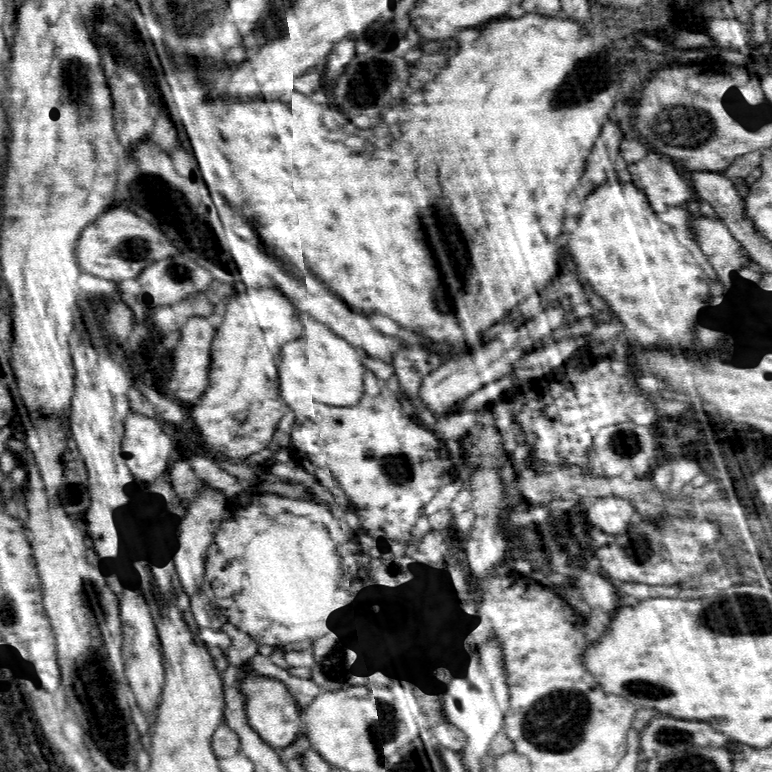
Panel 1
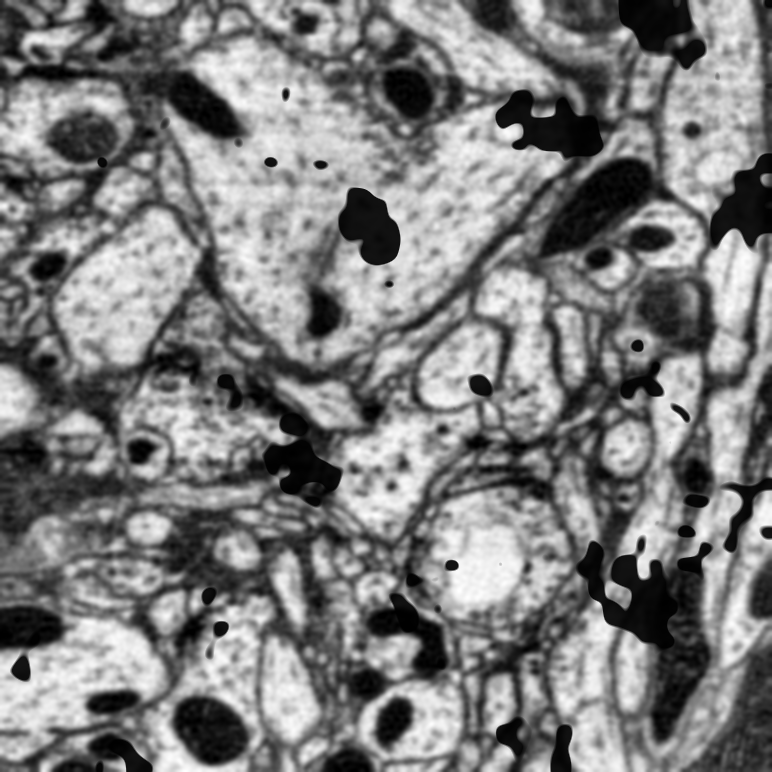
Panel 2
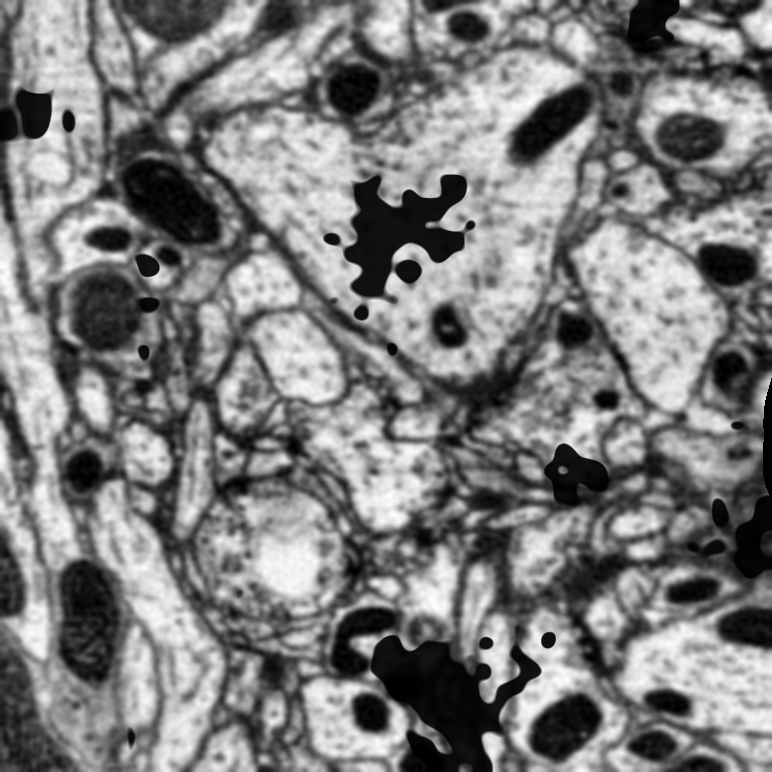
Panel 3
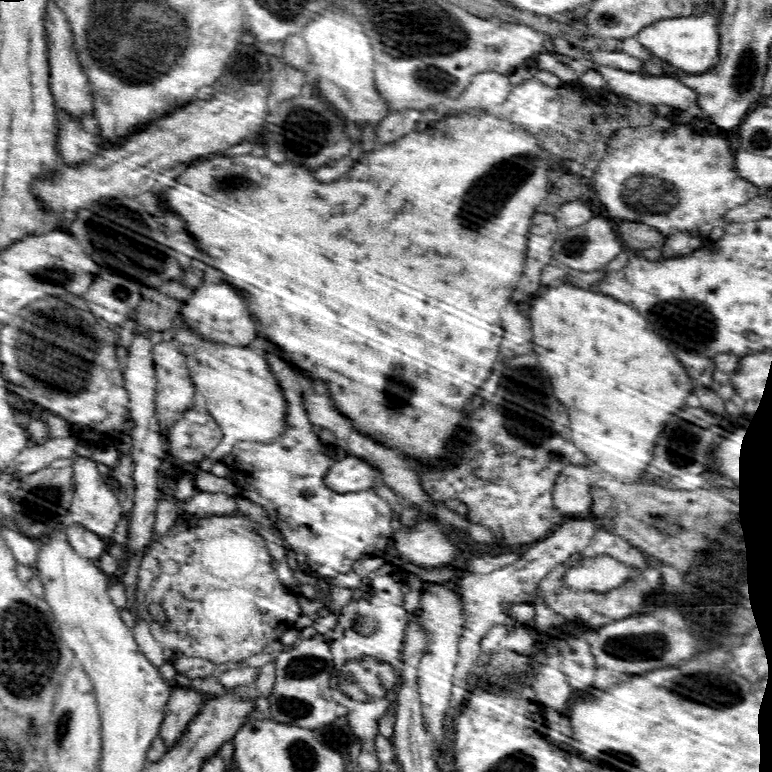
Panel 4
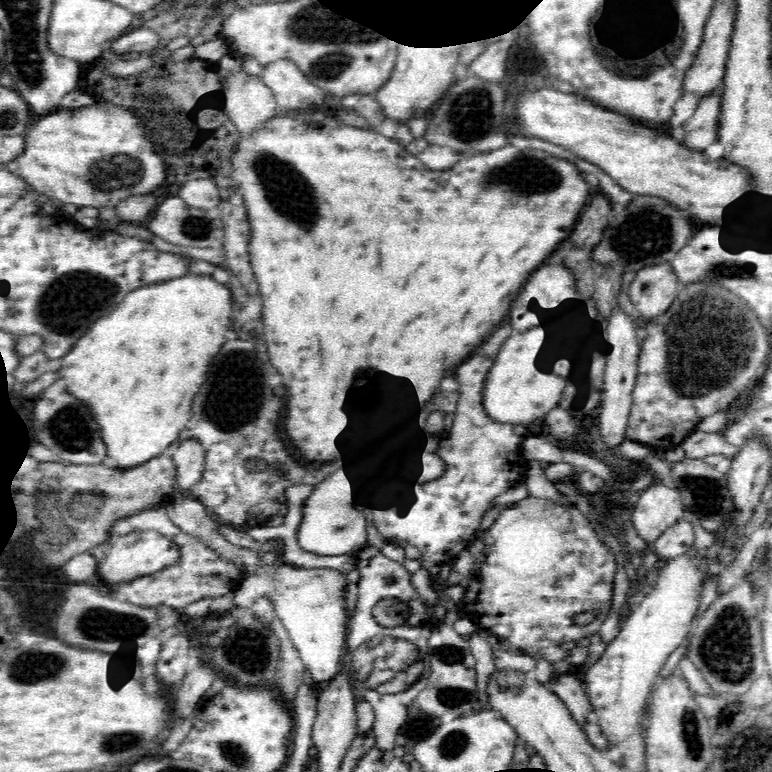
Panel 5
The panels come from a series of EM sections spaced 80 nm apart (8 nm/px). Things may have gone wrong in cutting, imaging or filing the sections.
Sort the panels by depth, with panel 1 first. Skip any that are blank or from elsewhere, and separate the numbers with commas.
1, 2, 3, 4, 5

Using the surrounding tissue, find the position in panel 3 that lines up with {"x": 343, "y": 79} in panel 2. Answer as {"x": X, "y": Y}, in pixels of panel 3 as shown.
{"x": 428, "y": 79}

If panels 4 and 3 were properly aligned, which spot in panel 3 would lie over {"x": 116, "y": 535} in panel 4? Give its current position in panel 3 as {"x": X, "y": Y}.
{"x": 170, "y": 495}

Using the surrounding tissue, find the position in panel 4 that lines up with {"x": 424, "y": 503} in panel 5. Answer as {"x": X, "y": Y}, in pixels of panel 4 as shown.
{"x": 333, "y": 516}

